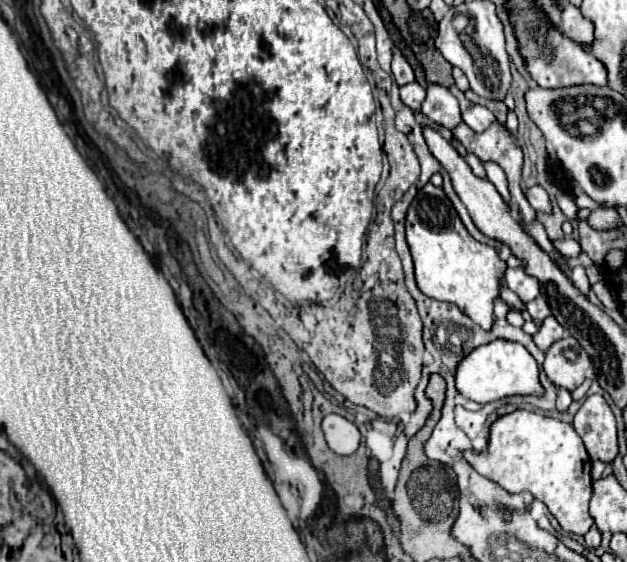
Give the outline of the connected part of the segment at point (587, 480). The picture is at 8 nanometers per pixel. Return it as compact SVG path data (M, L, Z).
M516 409L490 425L486 449L464 451L462 455L480 475L498 483L508 493L530 493L534 499L546 503L548 511L558 519L566 533L586 535L594 525L594 519L588 513L588 503L592 499L590 457L570 423Z

